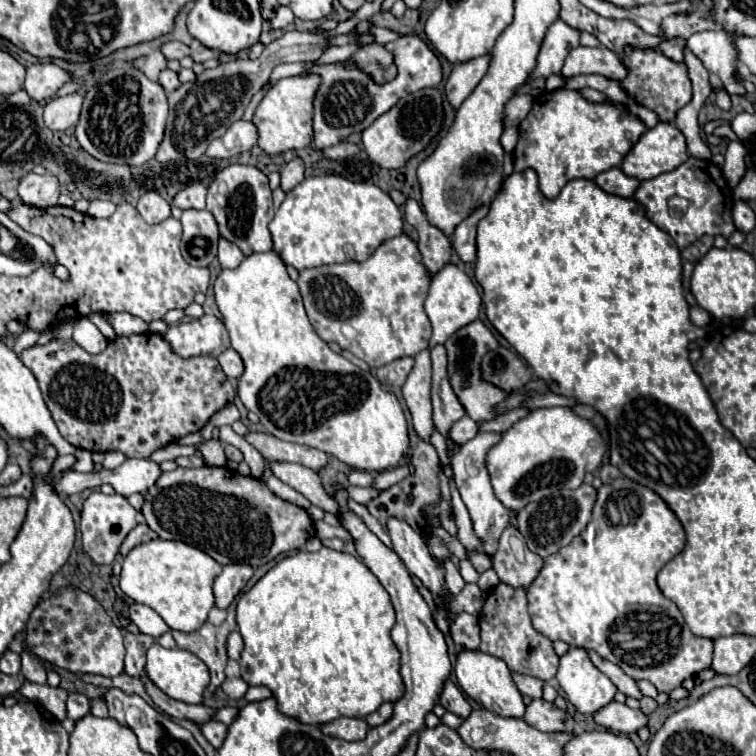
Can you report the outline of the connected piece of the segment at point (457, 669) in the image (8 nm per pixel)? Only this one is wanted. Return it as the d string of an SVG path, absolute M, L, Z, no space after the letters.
M462 649L458 653L456 665L454 665L454 673L456 673L456 681L460 685L460 689L474 701L478 701L484 709L500 715L500 717L522 717L524 715L524 703L522 703L522 695L518 691L518 687L512 681L512 673L508 669L508 665L498 659L492 657L484 651L470 651L470 649Z

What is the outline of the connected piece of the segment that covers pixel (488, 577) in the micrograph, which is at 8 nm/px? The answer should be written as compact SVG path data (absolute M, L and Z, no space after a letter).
M494 569L484 571L484 573L480 575L480 579L478 579L478 587L480 587L484 593L492 591L494 587L498 587L498 583L500 583L500 579L498 579L498 575L496 575Z

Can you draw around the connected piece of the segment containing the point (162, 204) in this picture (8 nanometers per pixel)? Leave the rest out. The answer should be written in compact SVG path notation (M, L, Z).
M148 191L148 195L144 195L138 201L136 209L144 217L146 223L162 223L164 219L170 217L170 205L168 205L168 201L162 199L156 191Z

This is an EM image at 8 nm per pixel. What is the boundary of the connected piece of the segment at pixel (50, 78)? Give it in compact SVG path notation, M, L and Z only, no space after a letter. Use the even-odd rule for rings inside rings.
M36 63L36 65L28 67L28 71L26 71L24 89L32 99L44 101L44 99L54 97L56 91L68 81L72 81L70 71L66 71L54 63Z

